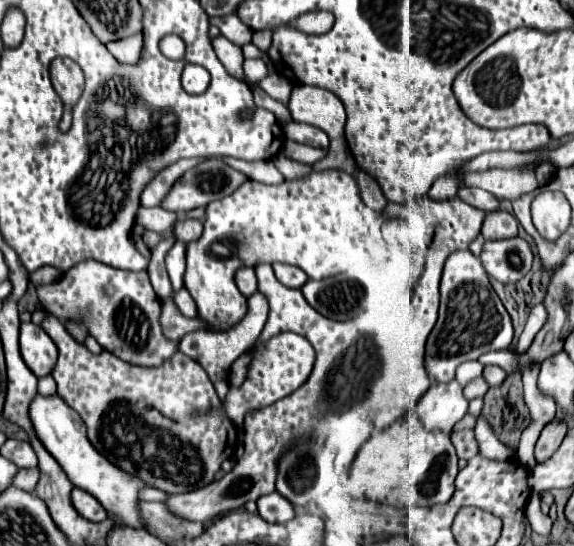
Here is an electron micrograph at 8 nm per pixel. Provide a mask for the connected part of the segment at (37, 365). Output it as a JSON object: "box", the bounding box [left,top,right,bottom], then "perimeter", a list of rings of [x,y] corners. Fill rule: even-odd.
{"box":[19,323,57,377],"perimeter":[[[23,323],[19,333],[19,345],[23,361],[37,377],[51,373],[51,369],[55,367],[57,347],[41,327],[37,327],[35,323]]]}

